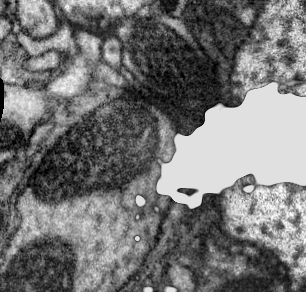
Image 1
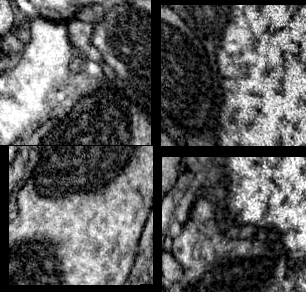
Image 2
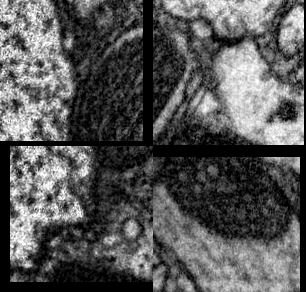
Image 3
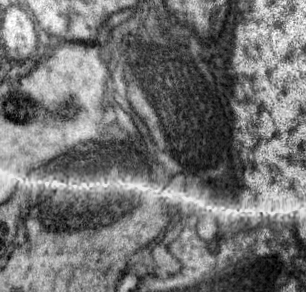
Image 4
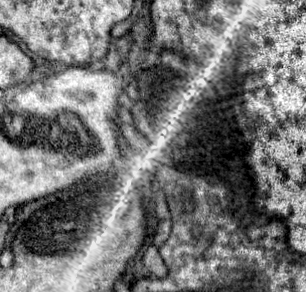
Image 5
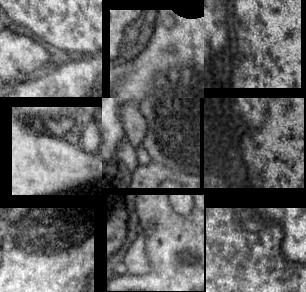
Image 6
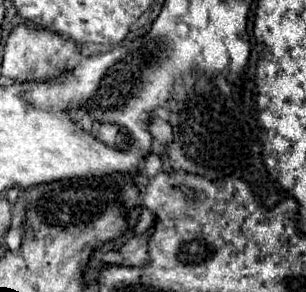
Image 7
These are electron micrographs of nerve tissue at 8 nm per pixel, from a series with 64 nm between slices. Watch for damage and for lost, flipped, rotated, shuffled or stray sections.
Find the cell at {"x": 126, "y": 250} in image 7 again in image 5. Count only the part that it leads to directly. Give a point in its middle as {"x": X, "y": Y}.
{"x": 153, "y": 261}

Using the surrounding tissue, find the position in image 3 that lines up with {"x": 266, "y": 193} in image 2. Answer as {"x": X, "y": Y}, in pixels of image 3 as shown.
{"x": 70, "y": 202}

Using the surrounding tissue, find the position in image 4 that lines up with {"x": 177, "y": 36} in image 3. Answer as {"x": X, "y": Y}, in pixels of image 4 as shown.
{"x": 127, "y": 33}

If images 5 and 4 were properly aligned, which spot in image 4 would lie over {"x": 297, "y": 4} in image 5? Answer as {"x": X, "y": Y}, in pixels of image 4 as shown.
{"x": 289, "y": 0}

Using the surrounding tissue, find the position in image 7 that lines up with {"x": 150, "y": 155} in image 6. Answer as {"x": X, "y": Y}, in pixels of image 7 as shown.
{"x": 169, "y": 156}

